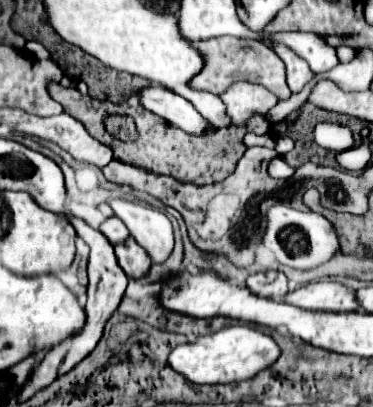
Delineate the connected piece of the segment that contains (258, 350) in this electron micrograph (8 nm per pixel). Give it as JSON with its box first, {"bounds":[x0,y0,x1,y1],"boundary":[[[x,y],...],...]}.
{"bounds":[170,324,280,384],"boundary":[[[250,324],[226,326],[212,336],[200,336],[196,342],[176,346],[170,354],[170,366],[192,384],[232,384],[254,378],[280,358],[280,348],[272,336]]]}

